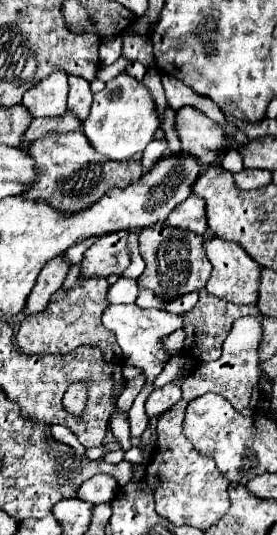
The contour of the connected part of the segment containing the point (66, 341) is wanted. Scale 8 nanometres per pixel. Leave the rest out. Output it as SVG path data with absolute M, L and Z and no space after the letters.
M73 265L63 287L47 303L47 313L29 315L21 323L17 333L19 349L27 355L67 355L79 345L93 345L101 349L105 361L121 361L121 349L115 341L115 335L101 325L101 313L109 305L105 299L107 287L109 283L105 279L79 281L79 265Z

